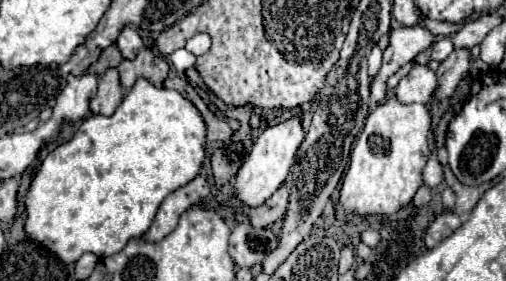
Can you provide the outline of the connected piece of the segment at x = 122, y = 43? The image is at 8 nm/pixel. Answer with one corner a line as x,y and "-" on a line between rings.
124,26
124,28
120,30
120,36
118,36
118,40
116,40
116,46
120,48
120,52
122,52
124,58
132,60
144,44
142,44
142,38
138,36
138,32
136,32
134,28

